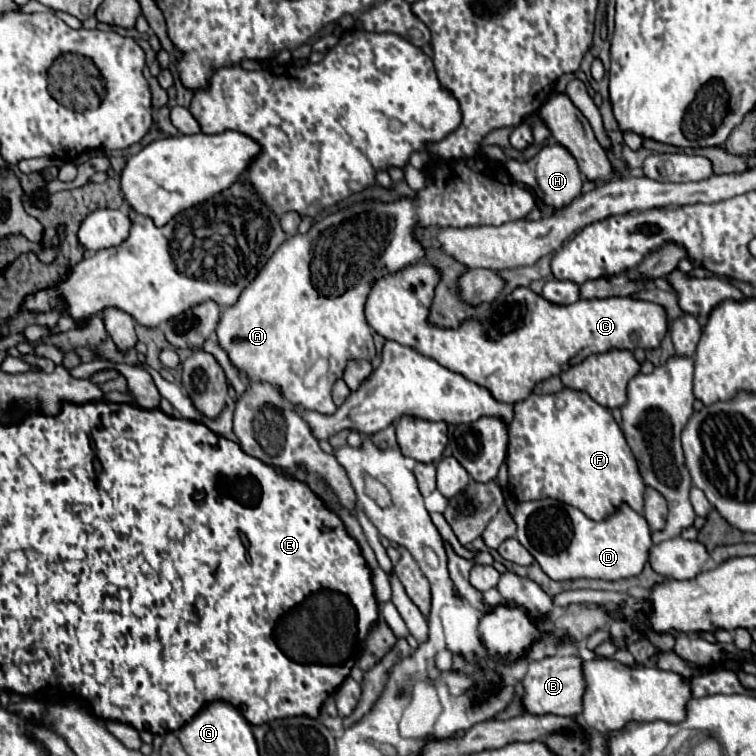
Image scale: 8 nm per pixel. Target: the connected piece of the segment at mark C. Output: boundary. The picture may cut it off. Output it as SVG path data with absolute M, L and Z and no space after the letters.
M424 262L408 264L394 274L386 274L378 278L372 284L366 300L368 324L380 336L400 342L404 346L416 348L418 352L438 360L442 366L450 368L452 372L458 372L464 378L488 388L496 400L508 402L508 404L526 400L538 382L548 380L552 376L560 376L570 366L576 366L578 362L586 360L590 354L602 354L610 350L634 352L636 348L654 350L654 348L660 348L660 342L668 332L666 308L654 302L644 302L628 296L628 298L604 298L604 300L578 300L570 306L554 306L546 302L542 296L534 294L530 288L516 288L506 298L506 304L498 310L498 314L488 324L464 322L458 330L440 330L426 324L428 304L432 300L436 282L438 278L434 268Z

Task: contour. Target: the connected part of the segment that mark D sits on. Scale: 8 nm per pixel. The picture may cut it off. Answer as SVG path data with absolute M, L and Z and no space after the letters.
M552 498L520 502L514 514L518 526L518 542L536 558L540 568L552 580L600 578L622 580L638 576L650 554L650 526L646 518L628 506L620 506L608 520L594 522L574 506Z

